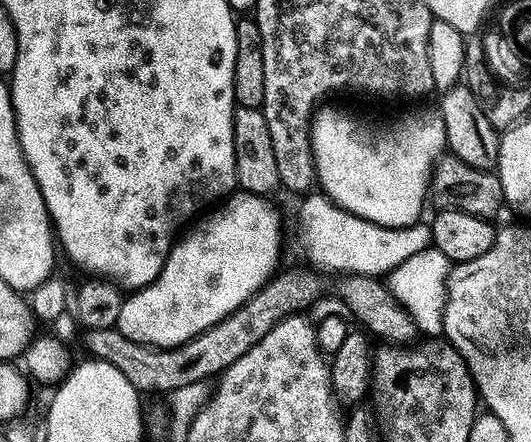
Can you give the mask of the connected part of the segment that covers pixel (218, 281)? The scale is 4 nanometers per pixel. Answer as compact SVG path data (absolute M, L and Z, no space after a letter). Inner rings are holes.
M236 192L208 212L213 214L205 213L191 227L193 230L188 235L185 233L173 245L160 275L149 286L125 297L122 312L118 312L115 329L119 330L122 336L147 346L180 346L240 309L278 270L276 265L280 262L284 230L280 227L279 212L268 202L271 201L267 197L258 194Z

